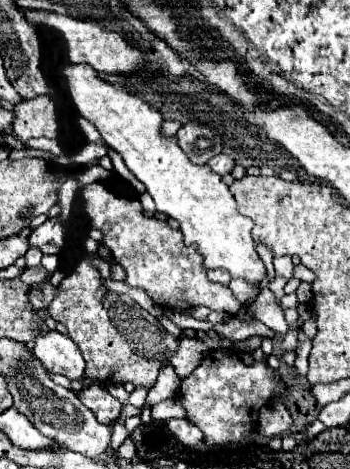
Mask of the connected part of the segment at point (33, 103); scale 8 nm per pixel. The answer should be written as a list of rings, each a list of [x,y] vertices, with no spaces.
[[[38,95],[30,101],[20,101],[14,107],[14,135],[20,141],[34,137],[58,137],[58,109],[48,95]]]

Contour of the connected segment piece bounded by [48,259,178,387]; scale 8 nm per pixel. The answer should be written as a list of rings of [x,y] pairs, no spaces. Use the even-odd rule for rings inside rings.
[[[82,259],[76,269],[62,279],[48,313],[54,321],[66,325],[70,339],[82,351],[86,377],[104,383],[134,383],[136,387],[152,387],[160,367],[170,361],[178,347],[178,339],[166,333],[158,319],[144,311],[134,299],[110,293],[102,285],[100,271],[90,259]]]

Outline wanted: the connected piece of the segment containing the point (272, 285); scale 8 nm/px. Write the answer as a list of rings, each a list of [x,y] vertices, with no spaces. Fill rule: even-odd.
[[[275,276],[274,279],[270,281],[268,284],[269,289],[272,292],[274,292],[274,295],[279,305],[281,304],[281,299],[285,295],[284,287],[286,283],[287,283],[287,280],[284,277]]]

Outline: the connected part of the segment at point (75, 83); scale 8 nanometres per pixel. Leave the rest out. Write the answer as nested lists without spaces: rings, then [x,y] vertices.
[[[68,63],[62,69],[62,77],[66,79],[66,91],[76,111],[96,125],[102,139],[124,159],[134,177],[146,185],[156,203],[156,211],[162,211],[180,223],[184,243],[198,245],[200,253],[204,255],[204,265],[208,269],[226,269],[232,277],[242,277],[246,281],[262,281],[262,277],[266,275],[266,267],[254,249],[254,239],[250,235],[252,219],[246,219],[238,213],[234,197],[228,191],[228,185],[222,183],[220,175],[216,175],[208,165],[194,165],[188,155],[178,147],[176,137],[162,135],[162,115],[158,113],[158,109],[148,105],[144,99],[128,93],[126,89],[114,87],[108,81],[100,79],[92,67]]]

